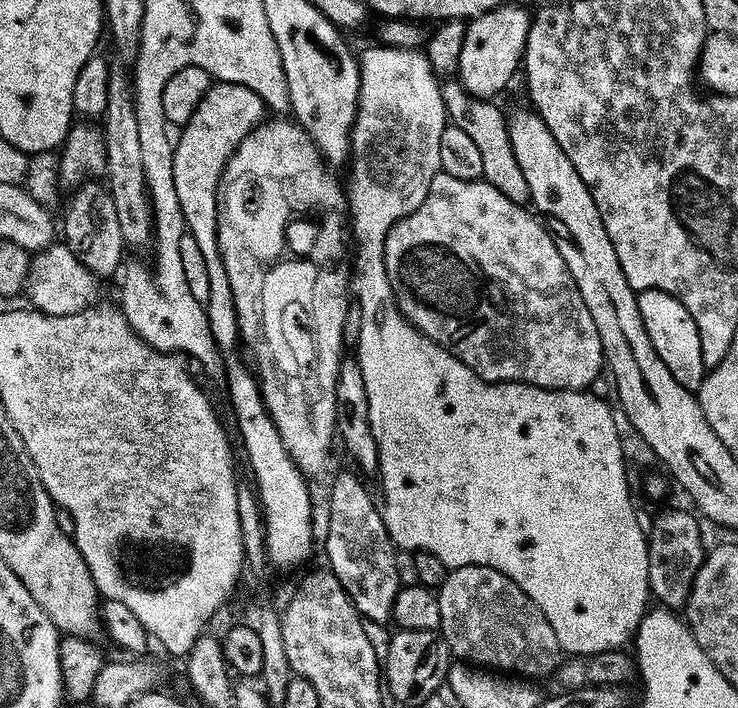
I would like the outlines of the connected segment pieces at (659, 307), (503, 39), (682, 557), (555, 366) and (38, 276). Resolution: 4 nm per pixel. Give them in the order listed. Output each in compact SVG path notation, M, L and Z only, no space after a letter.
M646 288L637 295L638 310L642 314L642 322L646 326L646 334L650 334L650 342L654 350L658 350L658 358L666 362L666 370L678 378L682 386L696 390L706 375L702 362L702 342L698 338L698 326L694 318L690 318L690 310L678 302L661 288Z
M501 3L499 8L490 10L486 14L477 16L467 21L464 29L464 41L462 42L462 54L458 58L458 81L472 96L478 99L489 100L496 98L500 91L512 80L512 75L519 73L524 59L524 47L528 41L528 26L530 12L519 8L516 4Z
M691 511L664 512L647 533L648 591L665 608L680 610L688 603L692 579L702 566L705 553L699 537L699 519Z
M441 171L434 178L434 182L430 182L430 190L422 206L418 206L418 210L398 221L385 238L384 262L388 281L392 284L396 305L400 307L400 312L408 323L413 324L426 338L454 353L466 367L474 370L474 374L486 383L533 384L539 388L588 390L599 378L600 368L602 372L605 367L602 338L598 338L598 326L594 326L594 318L590 318L590 310L586 310L586 302L582 302L582 294L578 294L578 286L558 250L555 235L545 225L544 229L539 222L541 223L525 205L515 204L506 194L502 194L483 178L460 181Z
M53 242L48 247L37 251L31 257L28 265L28 283L26 297L33 309L45 312L47 316L65 316L81 312L89 306L95 305L101 299L101 281L74 254L68 245L63 242Z

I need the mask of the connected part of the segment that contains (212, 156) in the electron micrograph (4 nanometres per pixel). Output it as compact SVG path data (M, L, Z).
M213 83L206 90L202 102L198 102L198 108L194 114L190 114L190 122L183 125L180 141L175 141L172 149L172 169L174 170L174 191L178 193L178 206L182 206L182 218L186 232L193 236L202 250L203 261L206 262L207 277L210 281L210 296L206 303L208 317L210 318L210 330L214 334L214 342L220 347L221 353L229 354L241 343L240 327L238 326L238 314L234 306L234 294L230 290L230 278L226 278L226 266L220 257L218 250L218 218L220 217L220 179L224 173L226 162L234 154L234 150L241 142L257 128L265 119L266 109L262 98L254 94L246 86L237 84Z

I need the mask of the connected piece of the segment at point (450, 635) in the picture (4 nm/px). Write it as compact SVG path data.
M471 564L470 566L458 566L451 569L446 579L440 584L436 592L438 598L438 610L440 611L439 633L444 637L444 642L448 646L449 653L457 661L467 662L472 666L479 666L484 670L495 670L500 674L515 674L520 678L532 678L528 676L548 676L551 677L556 669L562 663L562 649L558 642L558 634L554 634L554 626L550 626L550 622L546 622L546 614L542 614L540 607L526 594L526 590L522 590L512 581L506 574L502 574L498 570L494 570L490 566L478 566Z

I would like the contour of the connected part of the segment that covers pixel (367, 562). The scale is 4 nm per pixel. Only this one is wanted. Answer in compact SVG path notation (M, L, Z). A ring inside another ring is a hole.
M355 471L352 472L338 473L328 492L328 533L324 536L327 567L338 578L365 621L389 623L392 620L394 598L402 587L400 568L396 565L398 549L392 543L384 519L380 517L377 501L372 501L359 480L361 477Z

